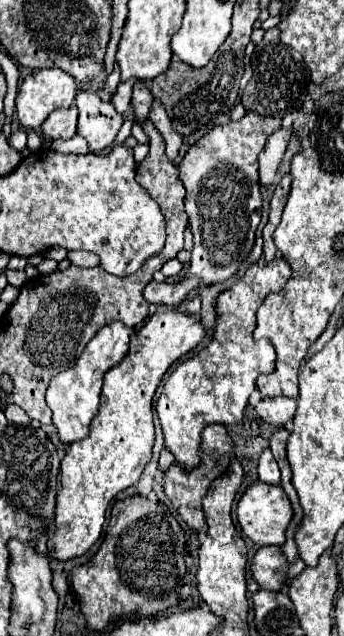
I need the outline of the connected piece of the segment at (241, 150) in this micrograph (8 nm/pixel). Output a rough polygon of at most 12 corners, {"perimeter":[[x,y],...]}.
{"perimeter":[[248,111],[182,159],[188,275],[149,304],[236,275],[260,223],[258,155],[282,119]]}

